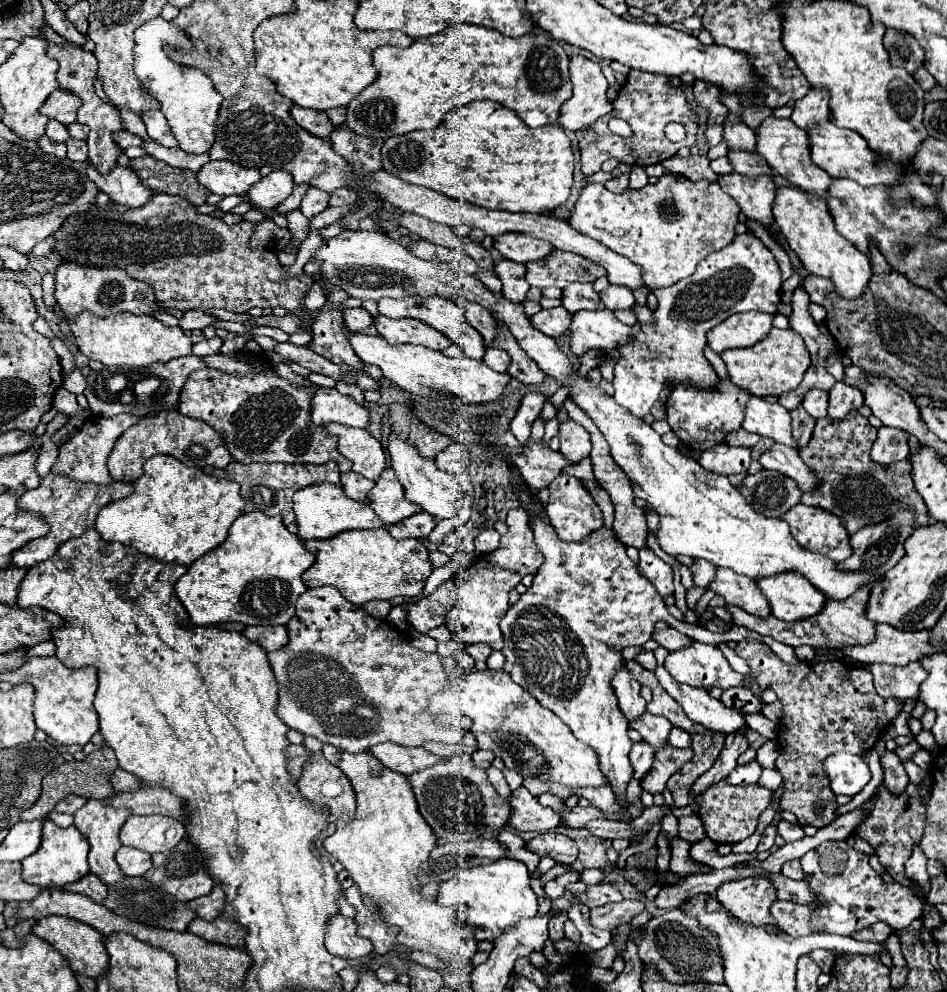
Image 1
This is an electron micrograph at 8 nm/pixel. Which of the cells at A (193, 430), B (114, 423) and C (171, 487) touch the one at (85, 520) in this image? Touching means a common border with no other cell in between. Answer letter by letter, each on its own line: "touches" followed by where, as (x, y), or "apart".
A: touches (123, 479)
B: touches (79, 480)
C: touches (111, 502)

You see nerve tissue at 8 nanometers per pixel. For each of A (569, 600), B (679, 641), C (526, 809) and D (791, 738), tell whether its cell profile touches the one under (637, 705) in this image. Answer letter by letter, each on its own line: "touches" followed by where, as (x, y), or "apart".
A: touches (616, 697)
B: apart
C: apart
D: apart

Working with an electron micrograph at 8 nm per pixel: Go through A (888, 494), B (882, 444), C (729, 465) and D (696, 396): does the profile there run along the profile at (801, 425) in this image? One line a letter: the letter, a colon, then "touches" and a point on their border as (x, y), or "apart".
A: touches (810, 437)
B: apart
C: apart
D: apart

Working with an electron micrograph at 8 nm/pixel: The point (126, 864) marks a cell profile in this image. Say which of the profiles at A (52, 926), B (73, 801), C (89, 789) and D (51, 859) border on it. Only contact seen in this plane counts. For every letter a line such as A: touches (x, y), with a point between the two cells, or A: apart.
A: apart
B: apart
C: apart
D: apart

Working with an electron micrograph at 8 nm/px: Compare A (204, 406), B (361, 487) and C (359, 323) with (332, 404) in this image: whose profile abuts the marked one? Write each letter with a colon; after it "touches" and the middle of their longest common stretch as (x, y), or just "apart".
A: touches (310, 410)
B: apart
C: apart

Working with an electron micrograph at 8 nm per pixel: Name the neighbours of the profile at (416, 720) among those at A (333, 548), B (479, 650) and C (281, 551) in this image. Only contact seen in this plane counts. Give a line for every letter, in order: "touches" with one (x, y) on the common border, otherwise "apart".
A: touches (339, 593)
B: apart
C: touches (294, 606)

